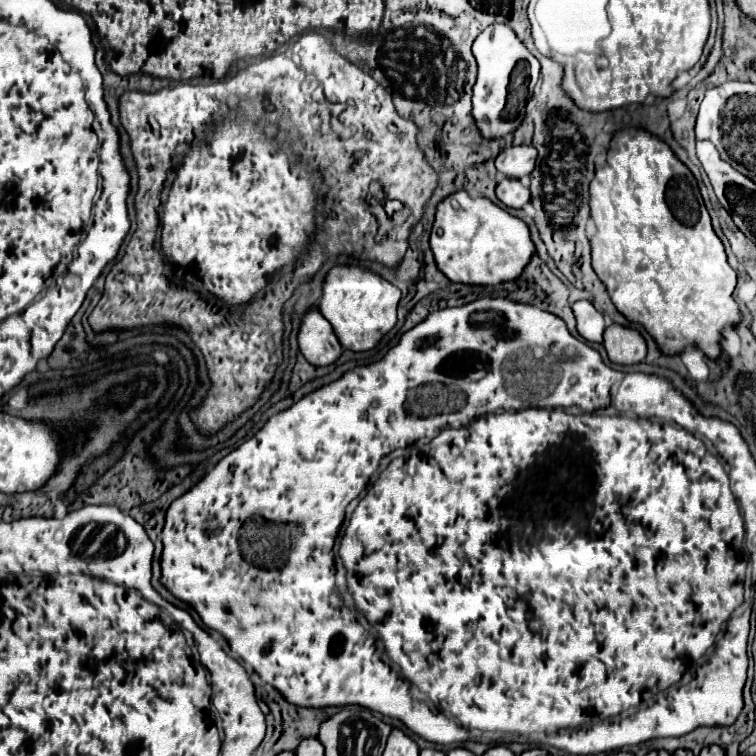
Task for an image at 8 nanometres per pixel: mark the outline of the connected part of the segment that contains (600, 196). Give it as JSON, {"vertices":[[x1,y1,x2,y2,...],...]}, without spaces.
{"vertices":[[632,128,632,130,622,130,618,132,612,142,610,142,610,148,608,148,608,162,604,168,596,170,596,176,590,184,590,214,592,214,592,220,596,224,596,236,592,238,592,268,594,272,598,274,598,278,604,282,608,294,610,294,610,300,614,302,616,310,620,314,626,316,628,322,634,322,634,324,640,324,652,338,654,342,658,344,660,352,666,354,666,356,674,356,674,354,682,354,686,348,694,346,698,348,704,356,708,356,710,360,718,360,720,352,722,352,722,330,726,326,734,328,740,324,742,320,742,312,740,312,740,306,736,304,736,300,732,298,732,292,736,288,736,272,732,270,732,266,726,262,726,252,724,252,724,246,720,242,720,238,714,234,712,230,712,224,710,224,710,216,708,216,708,210,704,206,704,200,700,196,700,190,698,190,698,184,692,176,692,172,672,154,672,150,662,142,658,140,656,136,640,130,640,128]]}

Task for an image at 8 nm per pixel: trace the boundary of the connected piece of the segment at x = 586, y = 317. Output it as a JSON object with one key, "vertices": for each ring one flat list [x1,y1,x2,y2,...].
{"vertices":[[580,300,572,304,572,310,578,320,578,334,588,342,602,344,602,332,606,326,604,326,604,316,594,308,594,304]]}

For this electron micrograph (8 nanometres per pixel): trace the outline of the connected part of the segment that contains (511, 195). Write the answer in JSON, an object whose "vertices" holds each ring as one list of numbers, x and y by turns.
{"vertices":[[504,178,498,184,498,188,496,188,496,196,508,208,522,208,524,204,530,202,530,190,526,186,522,186,520,180,508,180,508,178]]}

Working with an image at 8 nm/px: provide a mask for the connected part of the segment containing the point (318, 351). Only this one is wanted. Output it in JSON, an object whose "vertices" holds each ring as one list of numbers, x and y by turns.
{"vertices":[[318,310,306,312,298,334,298,344,304,358,316,368,330,366,342,356,342,346,330,322]]}

